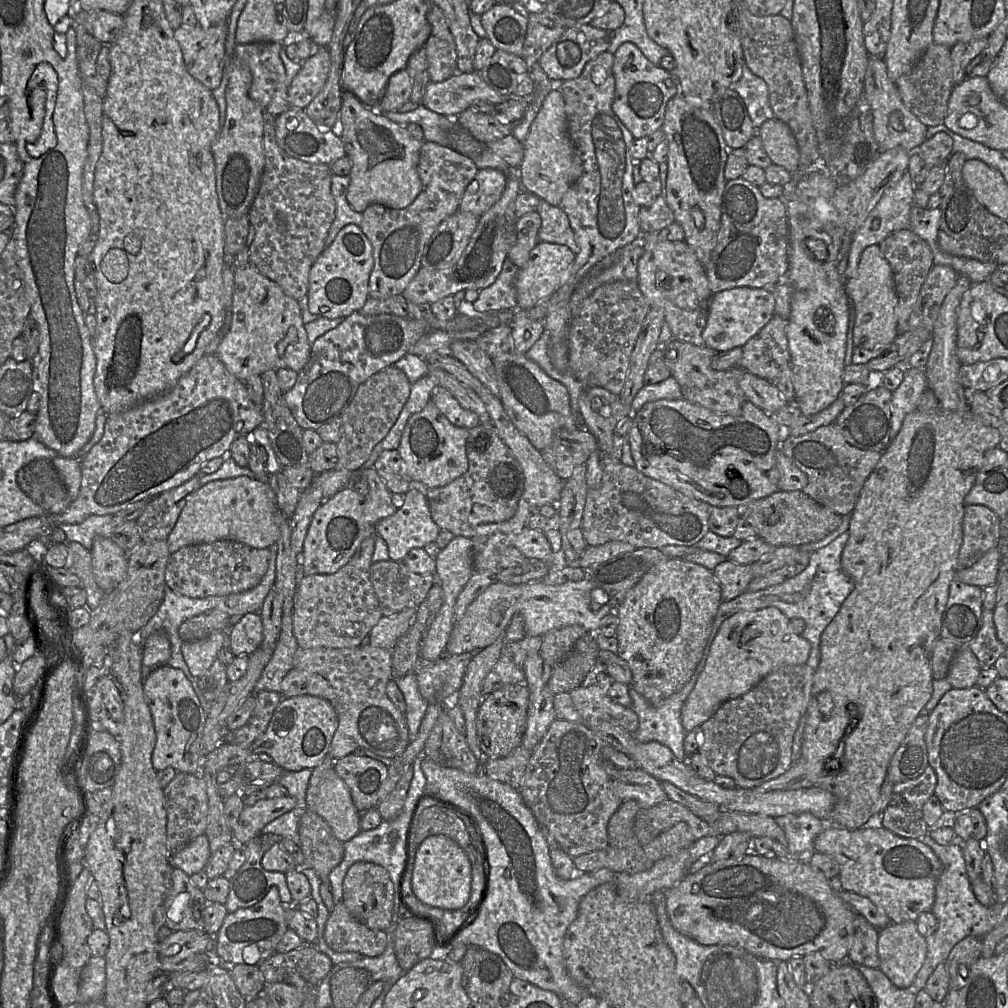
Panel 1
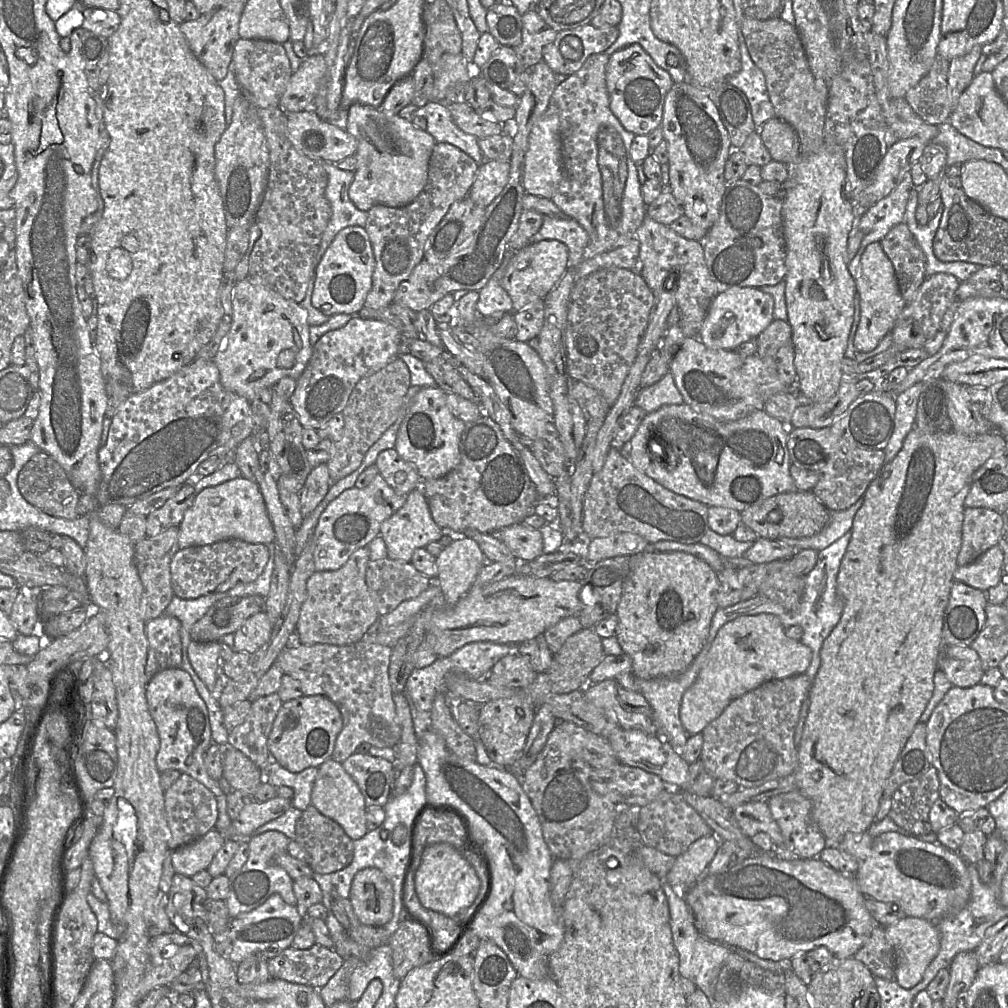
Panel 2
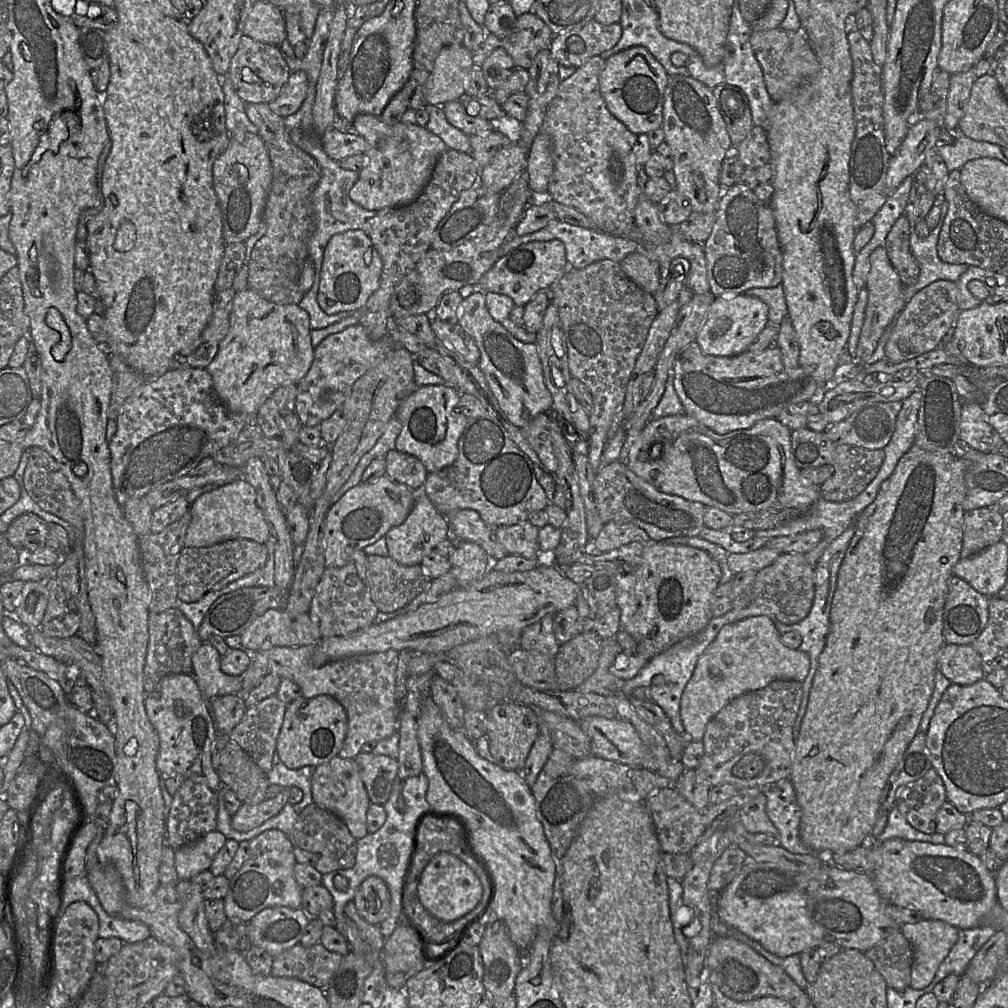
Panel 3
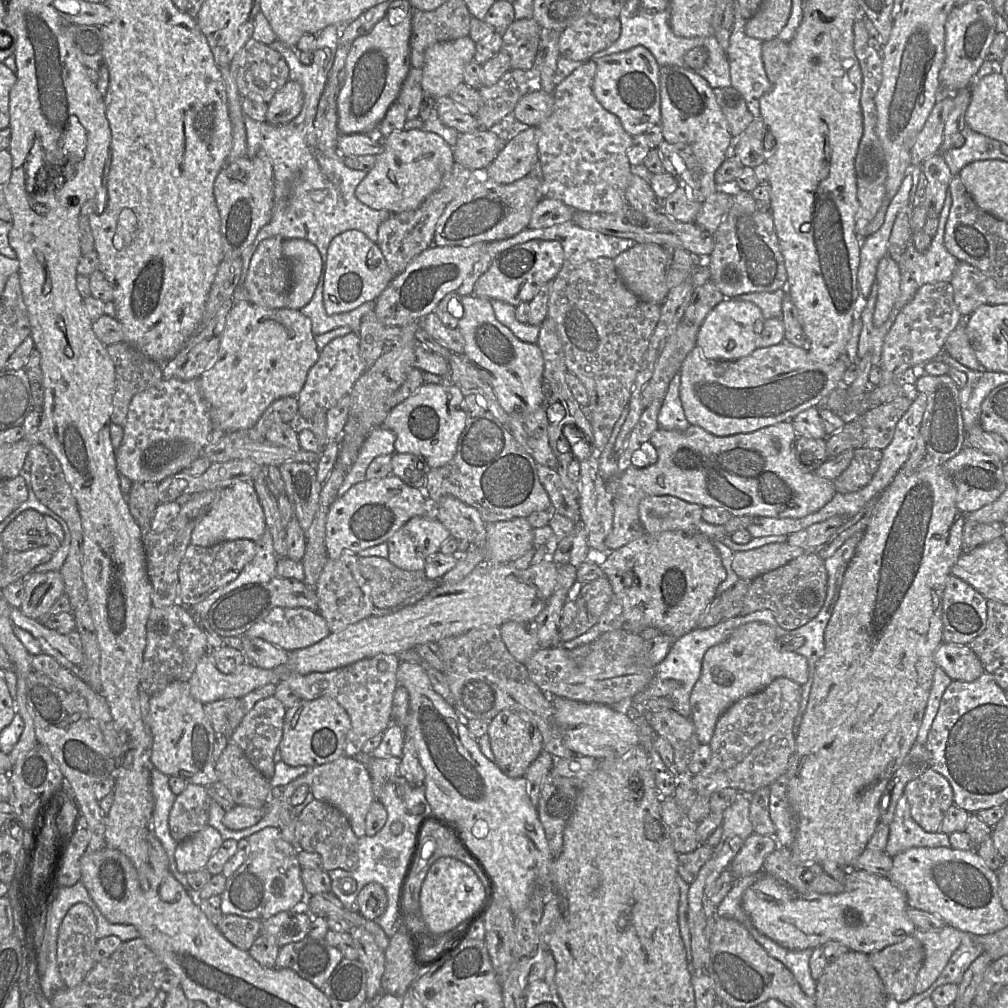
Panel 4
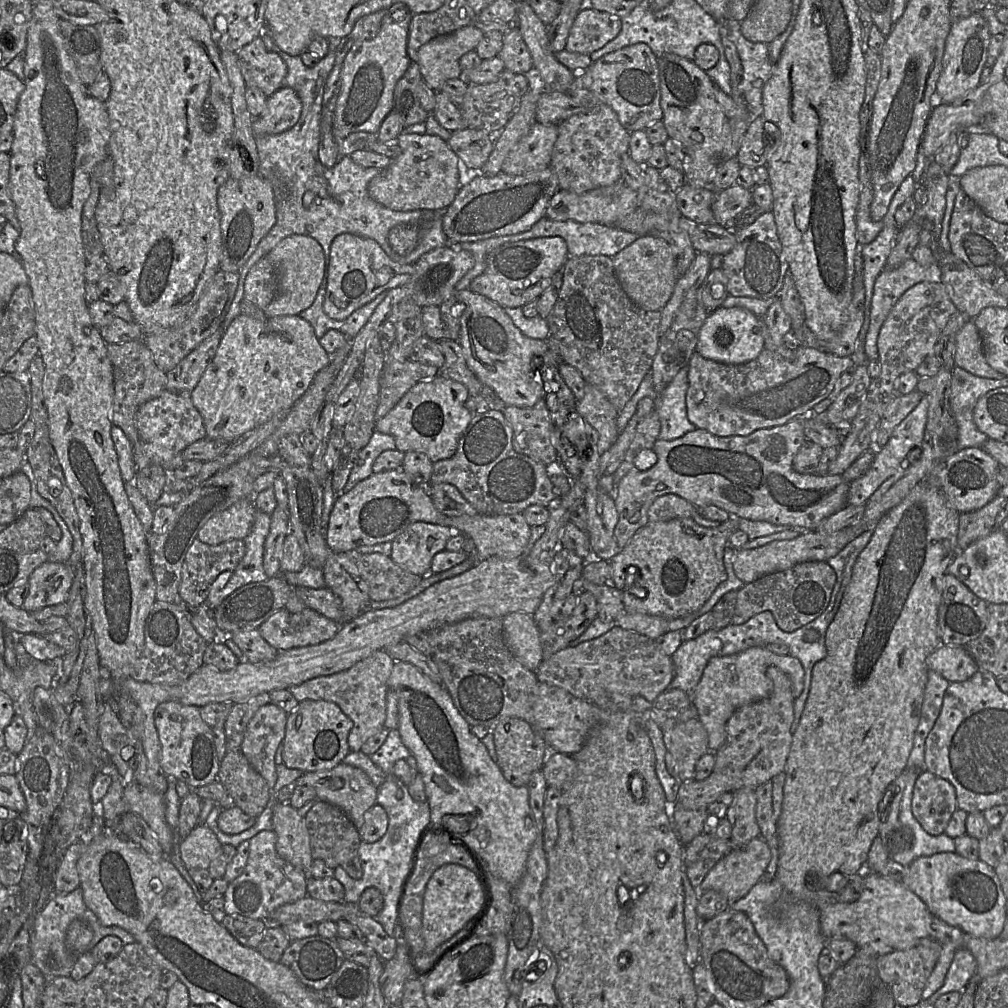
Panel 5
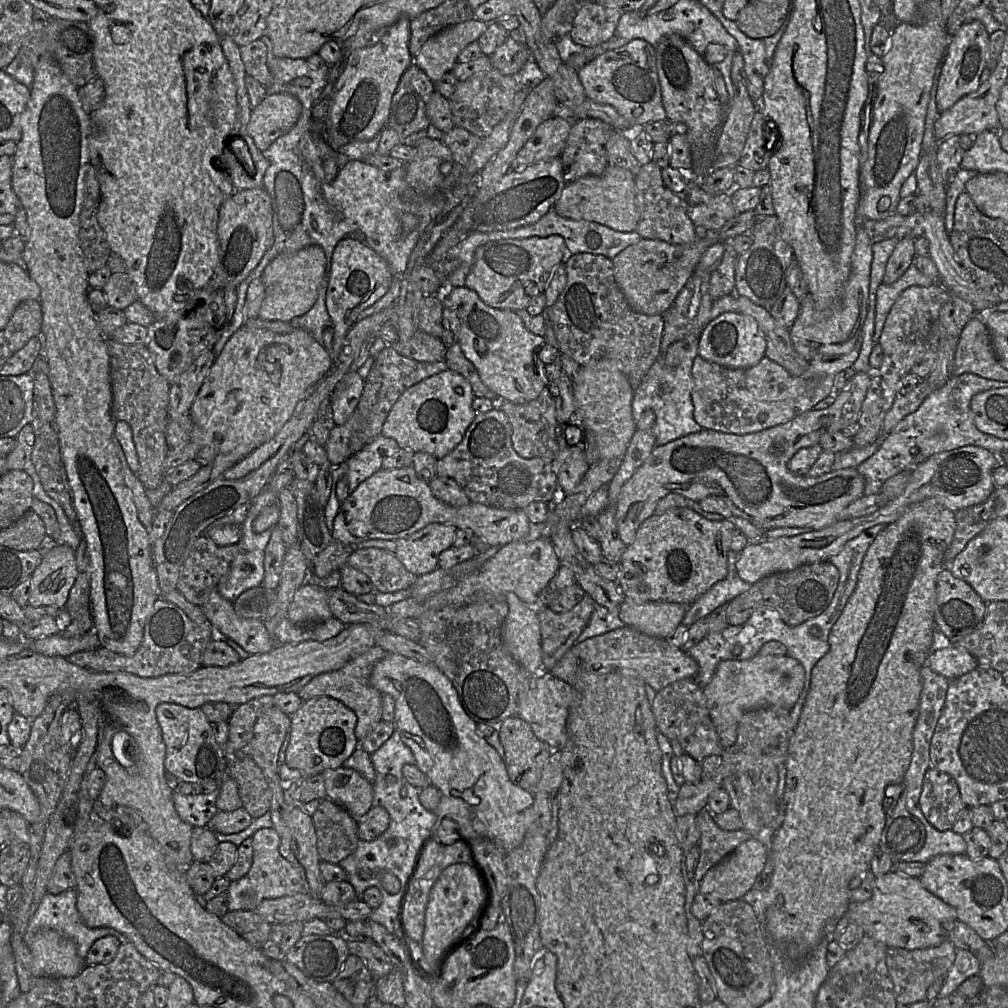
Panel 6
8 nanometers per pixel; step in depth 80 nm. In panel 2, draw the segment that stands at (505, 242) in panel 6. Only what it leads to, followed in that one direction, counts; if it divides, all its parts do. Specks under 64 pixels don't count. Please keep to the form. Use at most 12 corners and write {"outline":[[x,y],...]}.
{"outline":[[558,240],[514,253],[501,280],[512,313],[547,296],[567,270]]}

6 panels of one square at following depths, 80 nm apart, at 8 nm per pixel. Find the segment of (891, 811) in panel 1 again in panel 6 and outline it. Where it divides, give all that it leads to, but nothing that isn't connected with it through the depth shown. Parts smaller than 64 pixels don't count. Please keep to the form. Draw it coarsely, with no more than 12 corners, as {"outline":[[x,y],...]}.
{"outline":[[931,767],[919,806],[938,831],[966,808],[955,780]]}

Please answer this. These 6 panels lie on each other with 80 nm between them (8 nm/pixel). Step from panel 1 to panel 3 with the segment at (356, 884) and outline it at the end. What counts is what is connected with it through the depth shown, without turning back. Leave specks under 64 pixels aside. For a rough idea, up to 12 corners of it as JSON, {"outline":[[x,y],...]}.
{"outline":[[378,876],[361,883],[353,902],[380,925],[390,914],[390,890]]}

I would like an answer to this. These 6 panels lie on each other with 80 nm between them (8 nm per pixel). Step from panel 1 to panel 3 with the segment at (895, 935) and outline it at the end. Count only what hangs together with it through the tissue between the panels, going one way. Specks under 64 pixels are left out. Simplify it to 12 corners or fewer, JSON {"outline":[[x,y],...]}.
{"outline":[[938,920],[900,925],[913,949],[910,988],[934,978],[959,929]]}

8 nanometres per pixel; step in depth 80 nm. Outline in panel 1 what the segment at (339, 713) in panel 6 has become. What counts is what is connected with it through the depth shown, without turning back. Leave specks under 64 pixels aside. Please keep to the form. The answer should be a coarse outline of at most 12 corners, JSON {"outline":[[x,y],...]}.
{"outline":[[283,697],[252,745],[285,771],[328,756],[338,717],[329,701]]}

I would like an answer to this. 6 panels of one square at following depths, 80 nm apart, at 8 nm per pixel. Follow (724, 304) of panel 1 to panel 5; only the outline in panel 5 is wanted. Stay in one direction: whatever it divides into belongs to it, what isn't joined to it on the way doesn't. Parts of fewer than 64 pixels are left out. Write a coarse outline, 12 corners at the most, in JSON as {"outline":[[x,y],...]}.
{"outline":[[718,307],[702,325],[696,351],[743,364],[764,349],[762,318]]}

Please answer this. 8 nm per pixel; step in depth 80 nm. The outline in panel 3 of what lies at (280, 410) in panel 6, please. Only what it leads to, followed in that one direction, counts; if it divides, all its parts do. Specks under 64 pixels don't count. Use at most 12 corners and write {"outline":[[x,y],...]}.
{"outline":[[247,288],[205,368],[254,417],[314,359],[310,317]]}

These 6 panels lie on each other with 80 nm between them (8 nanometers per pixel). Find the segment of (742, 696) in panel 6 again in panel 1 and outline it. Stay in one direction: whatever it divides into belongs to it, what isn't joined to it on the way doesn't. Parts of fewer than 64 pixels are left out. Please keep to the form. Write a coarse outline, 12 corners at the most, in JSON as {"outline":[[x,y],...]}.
{"outline":[[776,607],[722,622],[681,710],[687,733],[811,644]]}

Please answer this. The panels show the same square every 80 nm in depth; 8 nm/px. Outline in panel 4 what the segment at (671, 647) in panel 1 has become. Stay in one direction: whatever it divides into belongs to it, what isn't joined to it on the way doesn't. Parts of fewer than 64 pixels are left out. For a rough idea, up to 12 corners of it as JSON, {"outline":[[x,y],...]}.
{"outline":[[645,533],[596,559],[624,622],[676,640],[726,578],[709,538]]}

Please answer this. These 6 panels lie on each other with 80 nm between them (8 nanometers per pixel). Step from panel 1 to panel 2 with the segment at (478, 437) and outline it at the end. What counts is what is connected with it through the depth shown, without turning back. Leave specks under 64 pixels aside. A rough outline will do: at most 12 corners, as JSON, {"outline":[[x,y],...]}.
{"outline":[[494,420],[467,423],[461,460],[423,480],[431,516],[453,540],[498,535],[540,501]]}

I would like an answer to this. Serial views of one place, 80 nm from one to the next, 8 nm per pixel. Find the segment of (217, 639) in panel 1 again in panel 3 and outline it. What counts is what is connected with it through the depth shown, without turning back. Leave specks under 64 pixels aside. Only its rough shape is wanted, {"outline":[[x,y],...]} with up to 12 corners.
{"outline":[[209,643],[192,655],[193,677],[207,699],[239,693],[242,674],[220,669]]}

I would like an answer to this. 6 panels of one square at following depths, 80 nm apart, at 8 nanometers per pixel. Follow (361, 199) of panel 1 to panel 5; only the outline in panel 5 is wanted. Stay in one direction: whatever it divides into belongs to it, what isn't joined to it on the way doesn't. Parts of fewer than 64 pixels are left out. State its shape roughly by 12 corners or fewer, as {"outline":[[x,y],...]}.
{"outline":[[401,133],[369,182],[396,211],[443,212],[462,162],[437,135]]}

